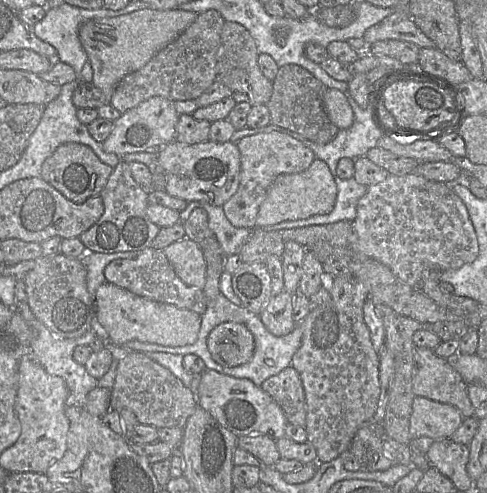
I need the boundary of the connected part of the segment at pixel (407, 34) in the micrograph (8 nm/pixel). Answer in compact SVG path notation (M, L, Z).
M394 12L371 26L363 38L367 44L382 40L400 40L413 43L419 48L436 48L435 43L418 28L408 13L403 12Z

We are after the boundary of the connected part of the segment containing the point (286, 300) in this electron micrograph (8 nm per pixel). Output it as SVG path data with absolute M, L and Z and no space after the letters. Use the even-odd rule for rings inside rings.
M284 290L274 294L259 314L265 327L276 336L285 336L295 328L293 297Z

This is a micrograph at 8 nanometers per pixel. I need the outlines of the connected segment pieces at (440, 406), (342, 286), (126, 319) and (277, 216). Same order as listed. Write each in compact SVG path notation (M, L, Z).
M416 396L410 416L412 439L450 439L464 419L463 414L450 404Z
M333 276L331 299L315 307L303 322L302 343L291 360L300 375L305 393L308 442L315 448L318 462L329 462L349 451L358 429L373 421L380 399L379 356L373 348L371 334L364 321L363 309L367 301L366 287L360 279Z
M108 282L96 288L94 297L97 320L108 343L121 346L129 341L140 341L164 346L184 346L198 339L201 314L197 312L138 296Z
M315 159L305 171L281 175L273 182L260 206L255 228L328 214L334 208L336 198L335 176L324 161Z

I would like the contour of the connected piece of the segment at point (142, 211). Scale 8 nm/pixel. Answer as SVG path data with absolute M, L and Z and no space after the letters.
M120 161L113 167L113 171L99 196L104 205L102 216L78 237L86 251L108 254L149 248L160 231L160 227L147 216L148 192L133 179L129 163Z

